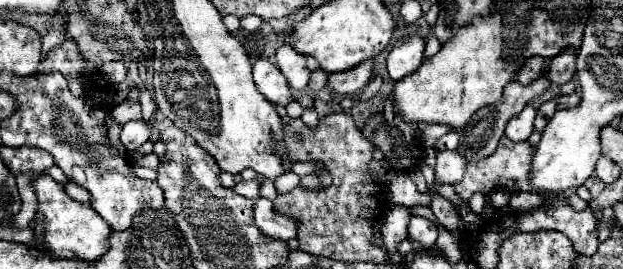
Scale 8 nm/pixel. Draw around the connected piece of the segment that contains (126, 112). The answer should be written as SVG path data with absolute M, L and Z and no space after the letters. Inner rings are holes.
M121 102L121 104L117 104L111 112L113 112L113 118L115 118L115 122L117 122L119 126L123 126L123 124L129 122L129 120L143 120L145 126L149 126L149 130L155 128L155 124L153 124L151 120L145 120L145 118L143 118L139 102Z

